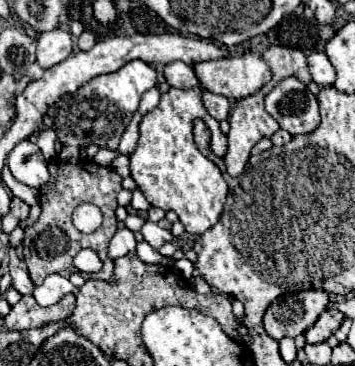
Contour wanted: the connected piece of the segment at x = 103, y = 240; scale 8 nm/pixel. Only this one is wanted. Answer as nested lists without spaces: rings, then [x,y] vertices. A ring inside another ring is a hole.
[[[83,159],[75,165],[53,161],[53,163],[49,163],[49,173],[55,175],[55,177],[53,177],[51,183],[47,183],[41,189],[41,197],[39,197],[41,217],[37,219],[35,225],[25,229],[23,251],[21,251],[21,255],[27,263],[27,271],[29,271],[31,281],[35,285],[41,285],[45,281],[45,277],[51,275],[51,273],[59,273],[63,277],[69,277],[71,273],[77,273],[77,267],[73,265],[73,257],[85,247],[97,251],[97,255],[103,261],[103,269],[97,273],[97,277],[103,279],[103,281],[111,281],[113,261],[107,255],[107,247],[109,247],[111,237],[117,231],[117,217],[115,217],[117,201],[115,201],[115,197],[123,189],[121,187],[121,177],[113,169],[101,167],[95,161],[87,161],[87,159]],[[81,203],[93,203],[103,213],[103,225],[89,235],[77,231],[73,227],[73,221],[71,221],[71,213]]]

